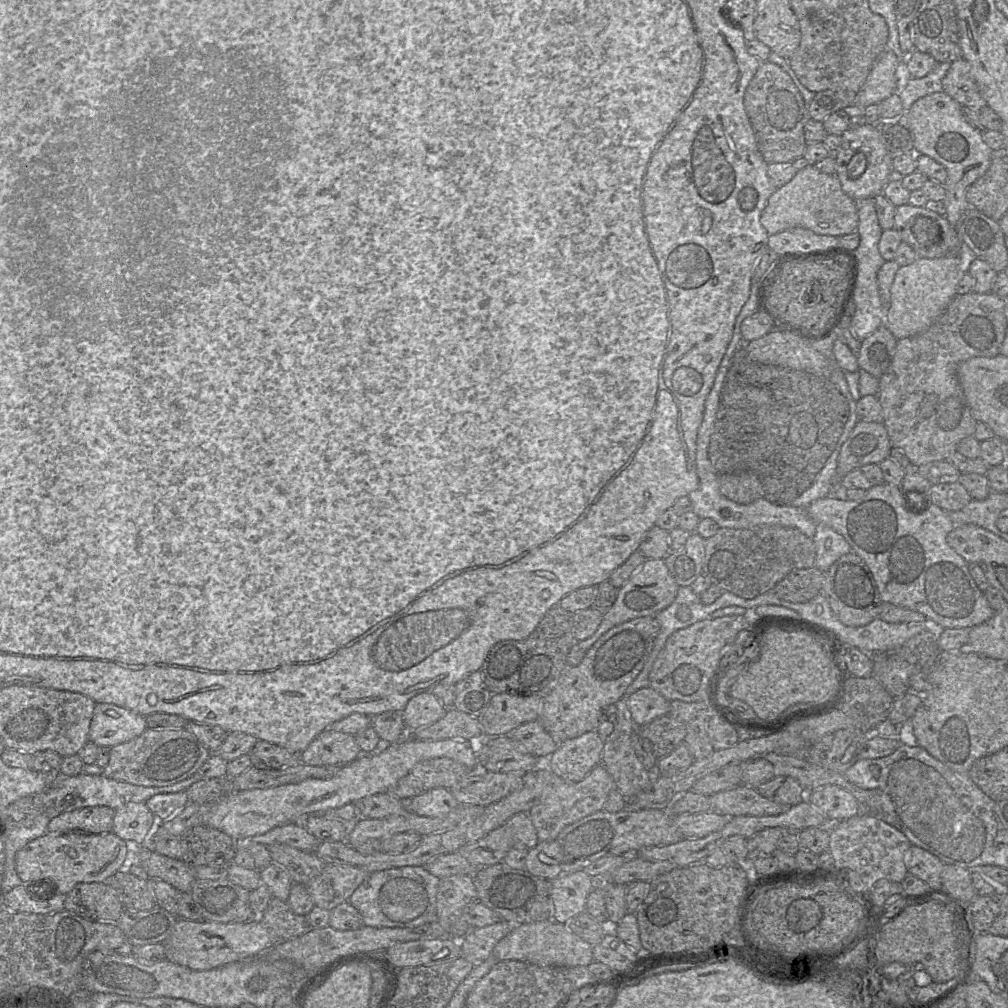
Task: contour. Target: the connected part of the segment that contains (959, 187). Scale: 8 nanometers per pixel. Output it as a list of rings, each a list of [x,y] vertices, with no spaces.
[[[942,91],[918,99],[907,111],[914,151],[931,157],[946,168],[947,178],[943,185],[946,190],[945,217],[954,227],[970,207],[965,195],[967,188],[988,170],[993,151],[983,141],[982,132],[965,120],[961,109],[958,102]]]

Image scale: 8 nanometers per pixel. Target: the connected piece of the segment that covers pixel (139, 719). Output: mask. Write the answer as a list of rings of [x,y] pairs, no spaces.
[[[96,703],[89,730],[89,741],[98,747],[113,747],[130,741],[148,728],[146,718],[111,703]]]

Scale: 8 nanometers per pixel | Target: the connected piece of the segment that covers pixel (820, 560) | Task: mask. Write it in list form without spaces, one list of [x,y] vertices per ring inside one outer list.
[[[816,524],[813,542],[816,549],[815,568],[821,571],[828,570],[841,556],[851,552],[847,541],[824,524]]]

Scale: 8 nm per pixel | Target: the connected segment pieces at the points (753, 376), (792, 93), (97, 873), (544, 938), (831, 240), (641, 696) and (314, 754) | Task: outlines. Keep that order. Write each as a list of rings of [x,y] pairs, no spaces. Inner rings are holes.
[[[739,348],[732,358],[728,373],[725,376],[714,428],[708,445],[708,457],[711,465],[718,474],[731,474],[734,472],[751,471],[755,473],[763,488],[763,497],[776,505],[791,505],[814,482],[828,458],[836,448],[837,442],[843,433],[845,423],[849,417],[849,405],[838,388],[828,378],[818,376],[806,371],[767,365],[752,360],[745,348]]]
[[[768,61],[760,64],[745,90],[744,107],[758,149],[767,164],[793,163],[804,157],[807,146],[804,128],[810,115],[798,88],[781,67]]]
[[[112,831],[105,834],[46,832],[44,835],[28,842],[16,853],[15,867],[23,884],[36,886],[43,883],[43,881],[52,882],[54,891],[46,892],[65,895],[78,883],[104,882],[108,877],[125,868],[127,863],[131,860],[131,855],[131,845],[112,833]]]
[[[553,919],[515,927],[495,945],[492,955],[499,961],[519,960],[539,966],[588,966],[594,961],[593,946]]]
[[[802,227],[789,228],[768,237],[768,248],[777,254],[788,251],[812,252],[836,244],[839,244],[839,237],[819,235]]]
[[[650,685],[625,697],[635,726],[645,726],[670,713],[670,701]]]
[[[328,728],[299,754],[299,761],[312,766],[343,766],[362,754],[355,735]]]

